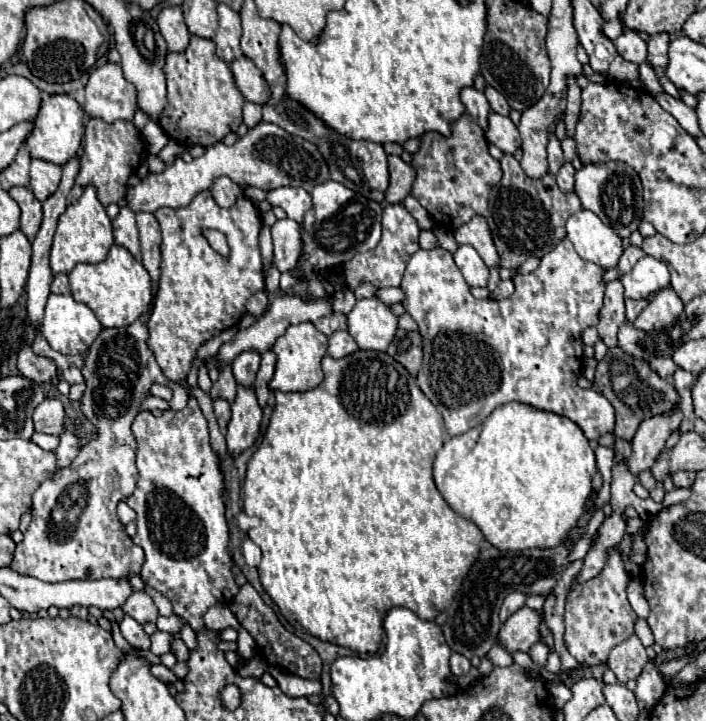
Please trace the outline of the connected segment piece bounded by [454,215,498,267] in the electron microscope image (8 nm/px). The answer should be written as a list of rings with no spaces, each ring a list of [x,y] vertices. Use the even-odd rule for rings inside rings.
[[[474,215],[468,223],[460,225],[454,233],[456,243],[458,245],[472,245],[480,257],[484,259],[484,263],[488,267],[496,267],[498,265],[498,253],[496,247],[492,243],[492,235],[488,229],[488,223],[482,215]]]

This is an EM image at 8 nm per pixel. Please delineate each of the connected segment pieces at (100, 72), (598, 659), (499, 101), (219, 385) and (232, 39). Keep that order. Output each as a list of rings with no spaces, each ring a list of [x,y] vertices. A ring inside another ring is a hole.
[[[106,63],[106,65],[102,65],[90,73],[90,79],[86,85],[86,105],[84,105],[84,111],[90,117],[102,117],[106,123],[114,123],[118,119],[132,121],[136,109],[138,109],[136,87],[124,79],[120,65]]]
[[[614,549],[608,557],[604,571],[598,577],[586,581],[584,585],[574,585],[570,589],[566,601],[566,613],[564,613],[564,621],[566,621],[564,641],[570,655],[576,661],[588,665],[606,663],[612,647],[626,641],[634,633],[634,621],[638,617],[626,599],[628,581],[630,577],[624,571],[624,561],[620,559],[620,551]]]
[[[486,87],[486,89],[484,89],[484,95],[486,95],[492,111],[496,111],[496,113],[500,113],[500,115],[508,115],[508,113],[510,113],[510,105],[506,103],[506,99],[504,99],[494,87]]]
[[[230,365],[220,367],[220,375],[218,375],[218,381],[212,385],[210,397],[212,399],[222,397],[222,399],[226,399],[230,403],[234,401],[234,397],[236,397],[236,379],[234,379],[234,373],[232,373]]]
[[[220,3],[218,5],[218,31],[216,31],[214,41],[216,41],[216,53],[222,61],[232,63],[234,59],[238,59],[238,55],[242,55],[240,35],[242,35],[240,15],[232,11],[228,5]]]

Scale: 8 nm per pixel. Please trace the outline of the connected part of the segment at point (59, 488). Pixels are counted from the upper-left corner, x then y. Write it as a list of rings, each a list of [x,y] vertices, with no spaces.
[[[150,311],[124,331],[104,329],[88,349],[88,359],[82,369],[86,393],[80,405],[86,419],[98,429],[98,439],[88,443],[70,467],[60,469],[38,487],[32,497],[32,523],[22,543],[16,545],[10,569],[46,583],[104,577],[120,579],[128,577],[128,573],[140,573],[144,563],[142,547],[130,543],[124,525],[116,517],[116,505],[126,495],[132,495],[138,479],[134,467],[136,443],[130,435],[130,425],[152,383],[176,387],[162,375],[154,355],[150,355],[146,347],[148,331],[144,323],[148,315]]]

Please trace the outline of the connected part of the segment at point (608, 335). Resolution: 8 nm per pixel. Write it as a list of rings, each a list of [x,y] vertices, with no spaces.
[[[610,281],[606,285],[606,295],[604,295],[604,305],[600,309],[598,315],[598,335],[604,341],[604,345],[614,347],[616,345],[616,333],[618,329],[626,323],[626,315],[624,315],[624,295],[622,295],[622,283]]]

